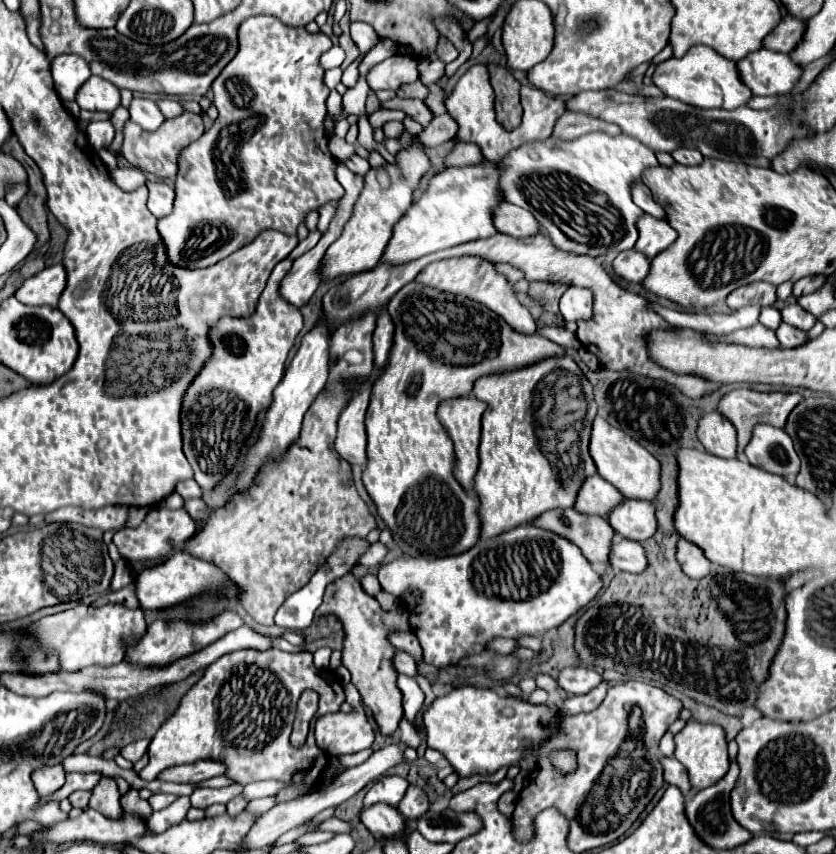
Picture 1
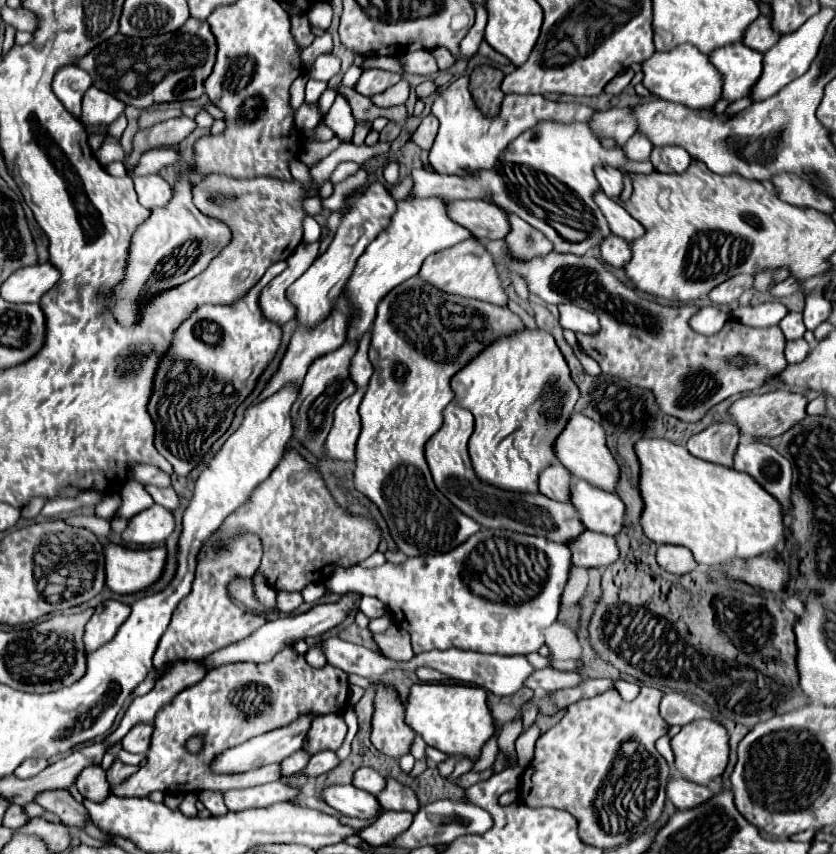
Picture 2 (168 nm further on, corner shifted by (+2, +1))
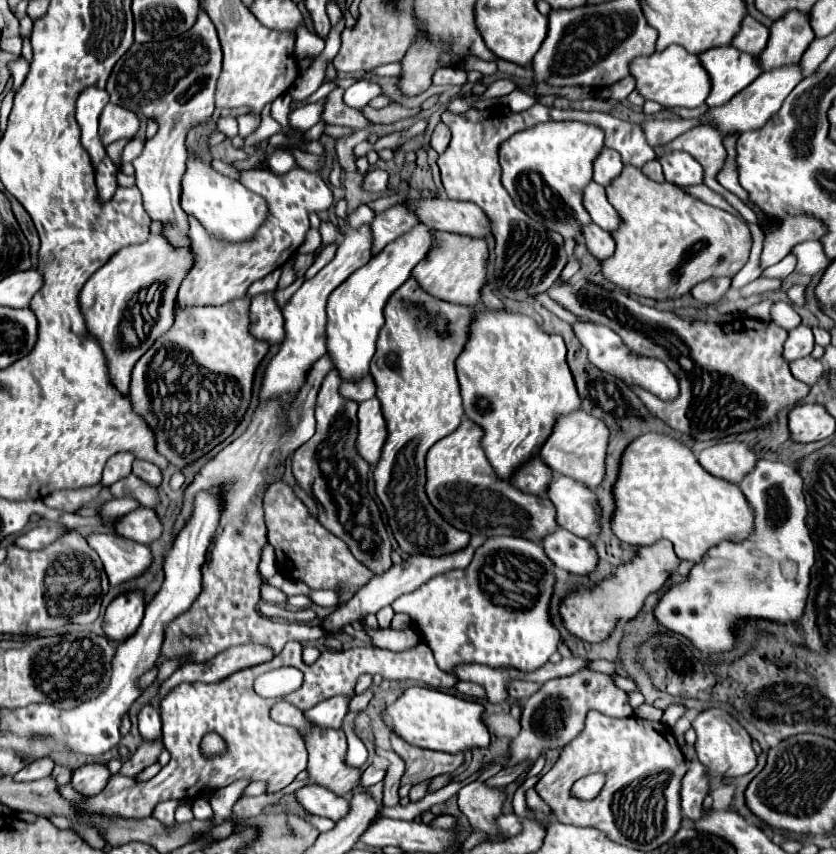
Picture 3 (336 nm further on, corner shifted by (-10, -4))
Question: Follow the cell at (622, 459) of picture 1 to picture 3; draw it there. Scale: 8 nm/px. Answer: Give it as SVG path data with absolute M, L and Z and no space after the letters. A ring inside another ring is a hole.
M582 409L570 415L564 415L556 421L552 435L540 449L542 461L560 475L572 477L590 489L596 489L604 481L604 457L606 457L606 445L608 445L608 429L604 421L598 421L596 417L584 413Z

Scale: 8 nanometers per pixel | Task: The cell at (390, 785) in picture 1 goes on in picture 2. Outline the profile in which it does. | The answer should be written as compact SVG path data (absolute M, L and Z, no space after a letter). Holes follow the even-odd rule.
M358 768L352 776L352 786L366 790L374 796L382 790L382 784L384 784L384 778L374 768Z

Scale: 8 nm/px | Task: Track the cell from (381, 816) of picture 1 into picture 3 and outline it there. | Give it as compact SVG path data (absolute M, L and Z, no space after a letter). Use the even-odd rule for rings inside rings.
M306 785L296 791L298 801L314 815L328 817L332 821L338 821L344 817L350 809L348 797L338 797L334 791L322 787L322 785Z

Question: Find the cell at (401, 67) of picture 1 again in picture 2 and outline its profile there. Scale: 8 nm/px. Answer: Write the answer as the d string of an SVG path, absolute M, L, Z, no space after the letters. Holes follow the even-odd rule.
M364 70L362 76L358 78L354 90L362 96L374 96L384 92L386 88L394 86L400 80L400 74L384 72L384 70Z

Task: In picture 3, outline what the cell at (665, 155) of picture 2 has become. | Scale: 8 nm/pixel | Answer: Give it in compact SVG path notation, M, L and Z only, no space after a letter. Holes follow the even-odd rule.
M672 151L658 161L664 169L666 181L676 183L676 185L698 185L698 183L702 183L702 167L692 155L684 153L684 151Z

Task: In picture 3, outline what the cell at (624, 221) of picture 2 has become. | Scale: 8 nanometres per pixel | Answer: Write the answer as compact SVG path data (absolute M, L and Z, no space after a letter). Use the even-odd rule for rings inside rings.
M590 183L586 189L584 189L584 207L586 211L590 213L592 221L606 229L608 233L612 233L614 229L618 229L620 225L620 217L616 213L616 209L610 205L610 201L606 199L606 193L604 193L604 187L598 185L598 183Z

